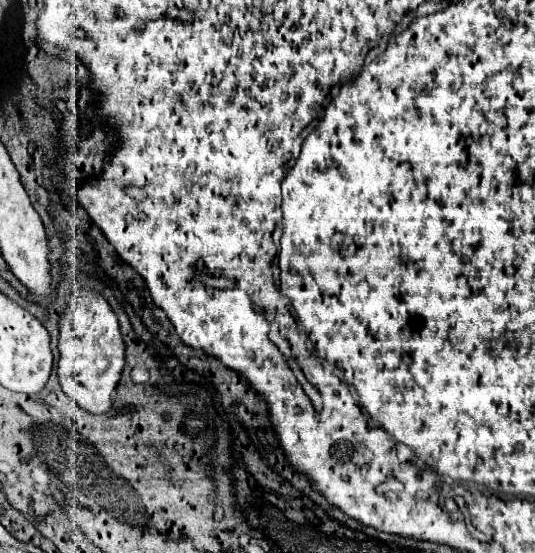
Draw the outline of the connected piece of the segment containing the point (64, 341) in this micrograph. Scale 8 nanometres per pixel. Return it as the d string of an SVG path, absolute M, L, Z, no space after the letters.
M72 289L68 307L58 319L58 331L58 379L64 393L90 413L106 413L116 397L116 385L124 367L124 341L116 313L100 293Z

